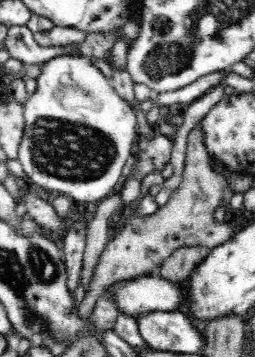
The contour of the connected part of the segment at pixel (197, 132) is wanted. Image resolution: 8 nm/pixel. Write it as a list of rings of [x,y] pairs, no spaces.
[[[200,123],[190,130],[187,140],[185,167],[178,188],[172,192],[167,203],[151,215],[141,217],[133,211],[125,212],[127,215],[125,225],[101,252],[85,296],[78,305],[80,318],[88,319],[106,286],[143,275],[158,275],[159,266],[174,250],[187,246],[213,249],[230,240],[236,233],[229,223],[218,222],[213,217],[220,202],[230,195],[230,190],[228,178],[215,172],[209,164],[210,156],[204,143],[204,133],[200,129]]]

